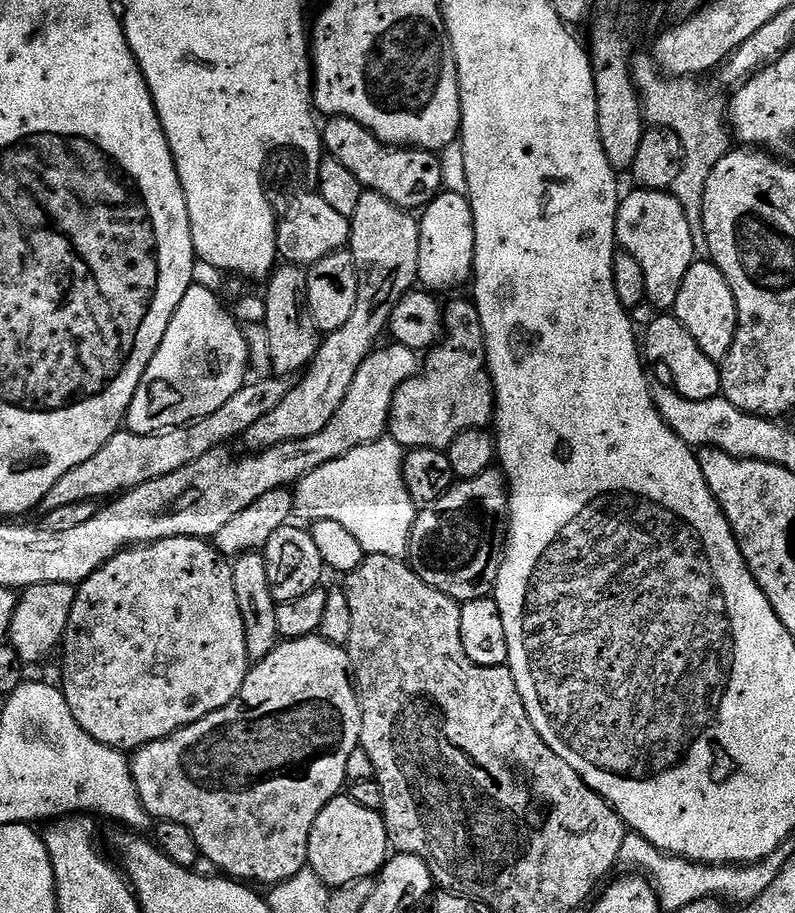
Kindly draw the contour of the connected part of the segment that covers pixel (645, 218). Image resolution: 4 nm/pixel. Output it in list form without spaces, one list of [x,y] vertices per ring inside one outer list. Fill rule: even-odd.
[[[637,187],[635,191],[629,196],[627,193],[621,199],[620,209],[616,215],[616,242],[623,251],[638,258],[642,272],[646,274],[647,303],[653,304],[656,310],[672,310],[678,302],[678,290],[682,290],[682,278],[686,278],[686,270],[690,270],[690,266],[697,259],[690,222],[686,218],[686,210],[671,191],[641,187]]]

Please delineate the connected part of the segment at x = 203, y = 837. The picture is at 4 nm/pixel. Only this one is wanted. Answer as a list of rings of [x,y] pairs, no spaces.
[[[319,634],[298,638],[297,640],[284,640],[266,658],[255,661],[249,667],[248,677],[238,690],[238,694],[229,704],[222,706],[214,714],[194,722],[190,726],[180,728],[170,734],[165,740],[155,740],[144,748],[135,749],[131,757],[132,777],[136,783],[138,794],[142,798],[142,806],[157,821],[169,820],[178,822],[194,834],[194,842],[198,842],[201,857],[210,862],[225,877],[247,882],[252,886],[268,884],[275,886],[286,882],[286,878],[294,878],[303,868],[308,867],[308,847],[310,846],[310,830],[314,826],[314,818],[322,814],[322,810],[335,796],[341,795],[343,784],[346,784],[346,762],[350,754],[360,747],[362,734],[362,710],[360,709],[360,694],[354,683],[352,659],[348,657],[347,647],[326,642]]]

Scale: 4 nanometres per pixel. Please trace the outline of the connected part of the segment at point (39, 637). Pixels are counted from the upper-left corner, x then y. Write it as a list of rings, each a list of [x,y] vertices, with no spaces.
[[[42,582],[19,593],[14,618],[8,631],[7,643],[18,650],[25,666],[40,664],[52,651],[61,647],[64,631],[70,622],[70,610],[74,610],[76,588],[62,582]]]

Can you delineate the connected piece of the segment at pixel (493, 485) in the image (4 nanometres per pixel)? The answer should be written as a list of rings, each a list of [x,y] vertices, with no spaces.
[[[493,466],[478,478],[457,480],[446,495],[421,507],[407,555],[418,578],[457,602],[489,599],[496,591],[498,570],[508,546],[508,497],[508,480]]]

